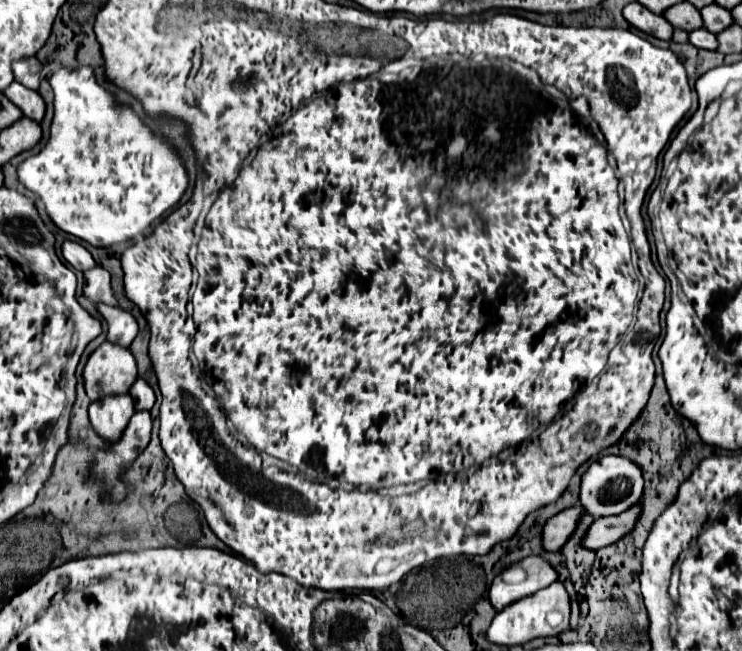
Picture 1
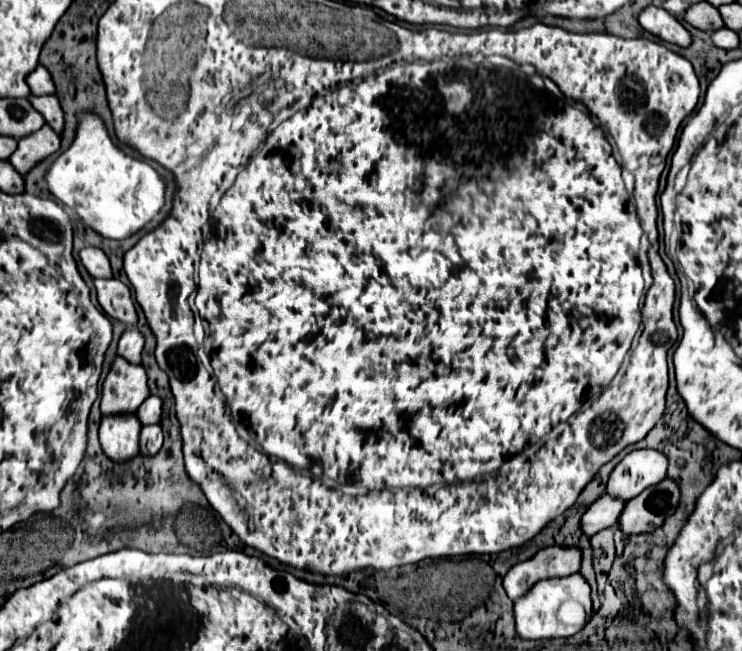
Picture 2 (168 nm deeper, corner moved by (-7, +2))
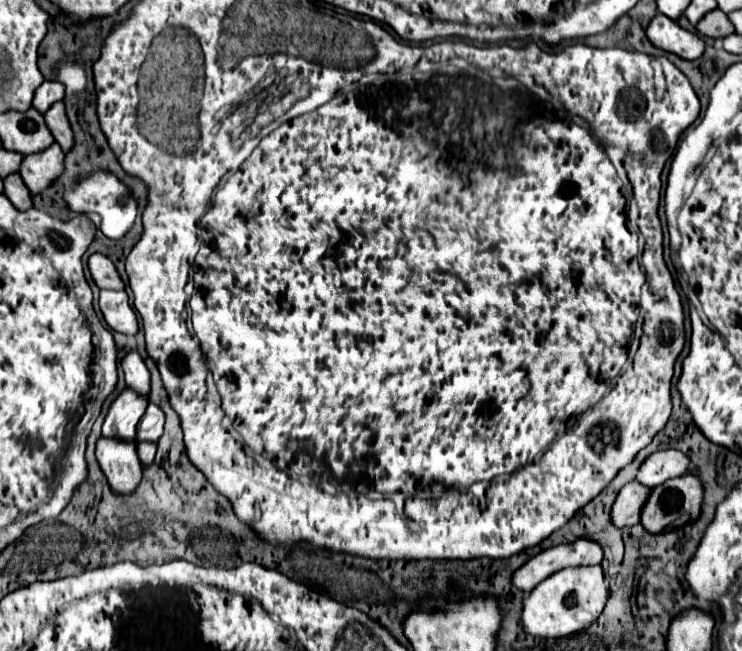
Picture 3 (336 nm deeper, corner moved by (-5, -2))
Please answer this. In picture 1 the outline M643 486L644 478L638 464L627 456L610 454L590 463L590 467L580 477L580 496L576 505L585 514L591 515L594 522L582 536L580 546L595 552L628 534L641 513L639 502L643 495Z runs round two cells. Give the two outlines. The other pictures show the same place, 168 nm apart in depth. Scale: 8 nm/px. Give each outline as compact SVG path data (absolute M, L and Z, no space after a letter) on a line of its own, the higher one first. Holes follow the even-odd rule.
M605 455L590 463L590 467L580 477L580 496L576 503L585 514L592 518L611 517L639 504L643 495L644 478L638 464L627 456Z
M639 504L624 511L620 515L594 519L582 536L580 546L585 550L597 549L611 545L628 534L634 528L636 518L641 513Z

